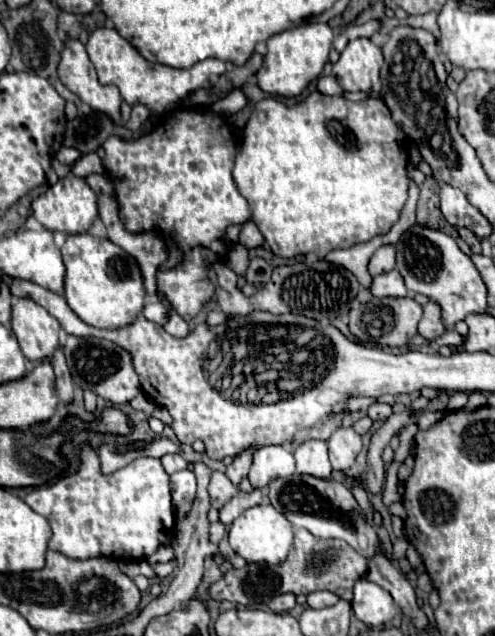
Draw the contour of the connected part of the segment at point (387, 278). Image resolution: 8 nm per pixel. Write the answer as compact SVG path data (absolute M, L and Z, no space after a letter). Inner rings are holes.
M397 270L373 276L373 282L371 282L369 290L377 298L387 298L387 296L399 298L399 296L407 296L407 288L405 288L403 278L401 278L401 274Z

